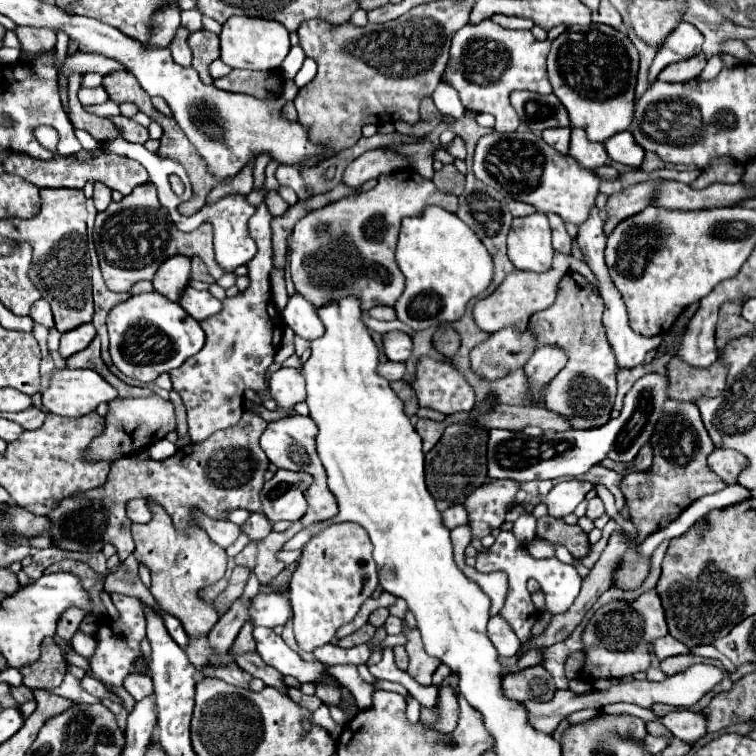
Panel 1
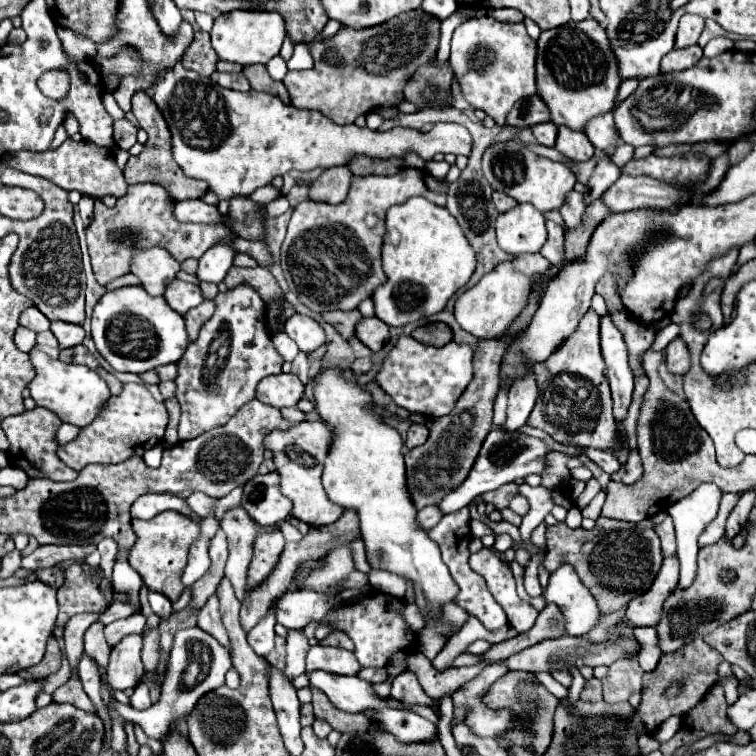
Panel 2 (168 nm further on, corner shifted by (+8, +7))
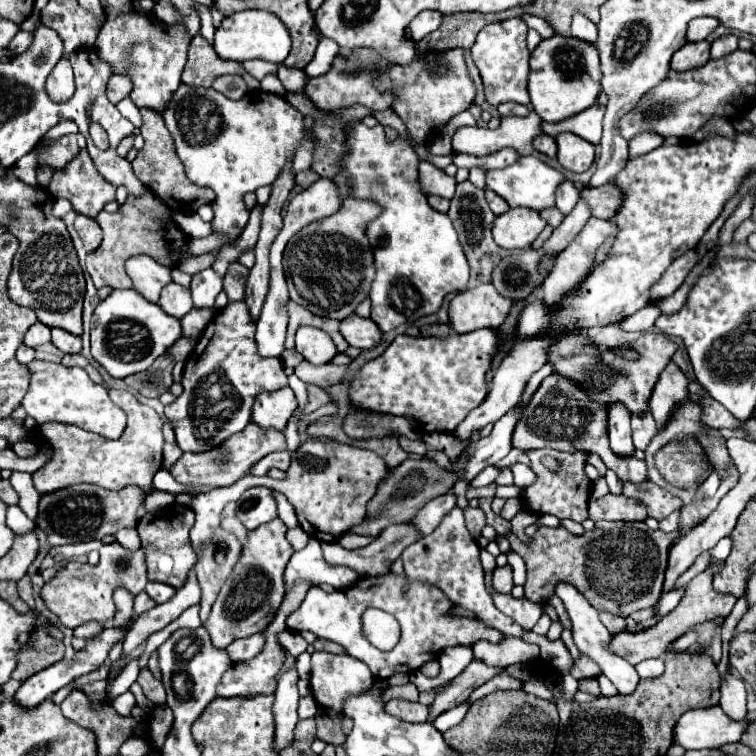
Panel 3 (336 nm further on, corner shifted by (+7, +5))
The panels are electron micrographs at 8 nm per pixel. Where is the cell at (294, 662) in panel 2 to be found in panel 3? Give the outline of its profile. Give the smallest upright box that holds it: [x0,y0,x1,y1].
[273,666,299,752]

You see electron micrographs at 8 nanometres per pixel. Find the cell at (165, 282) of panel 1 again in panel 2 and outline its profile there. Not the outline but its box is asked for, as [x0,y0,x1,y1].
[130,248,180,296]

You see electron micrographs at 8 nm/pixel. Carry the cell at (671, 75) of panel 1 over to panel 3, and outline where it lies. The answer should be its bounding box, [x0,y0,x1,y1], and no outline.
[671,42,709,72]

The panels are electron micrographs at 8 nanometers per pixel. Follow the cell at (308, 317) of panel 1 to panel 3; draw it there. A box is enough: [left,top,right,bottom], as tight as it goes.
[295,326,337,364]

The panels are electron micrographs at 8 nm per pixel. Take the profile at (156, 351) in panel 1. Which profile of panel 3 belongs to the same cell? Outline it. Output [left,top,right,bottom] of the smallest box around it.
[91,288,181,378]

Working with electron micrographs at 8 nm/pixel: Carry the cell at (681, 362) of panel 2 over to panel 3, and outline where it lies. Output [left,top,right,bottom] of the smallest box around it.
[649,362,689,428]

